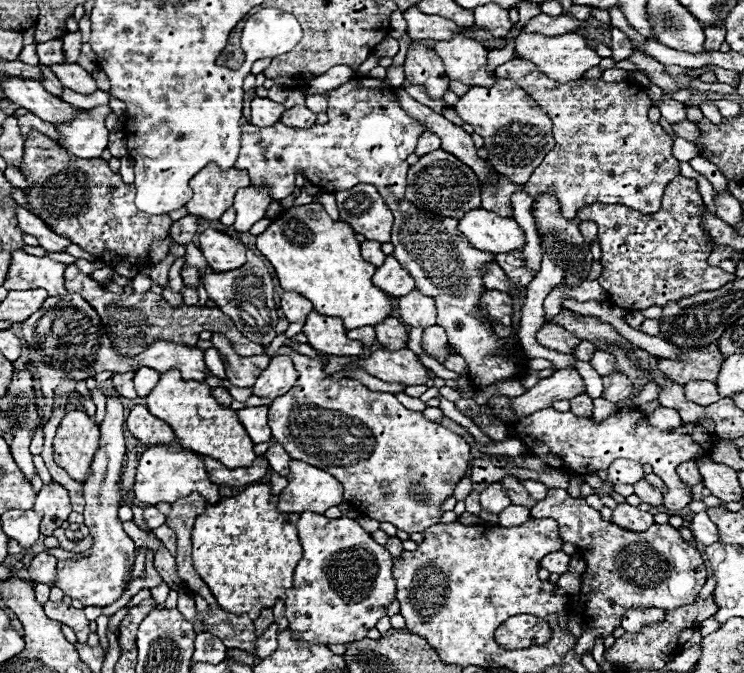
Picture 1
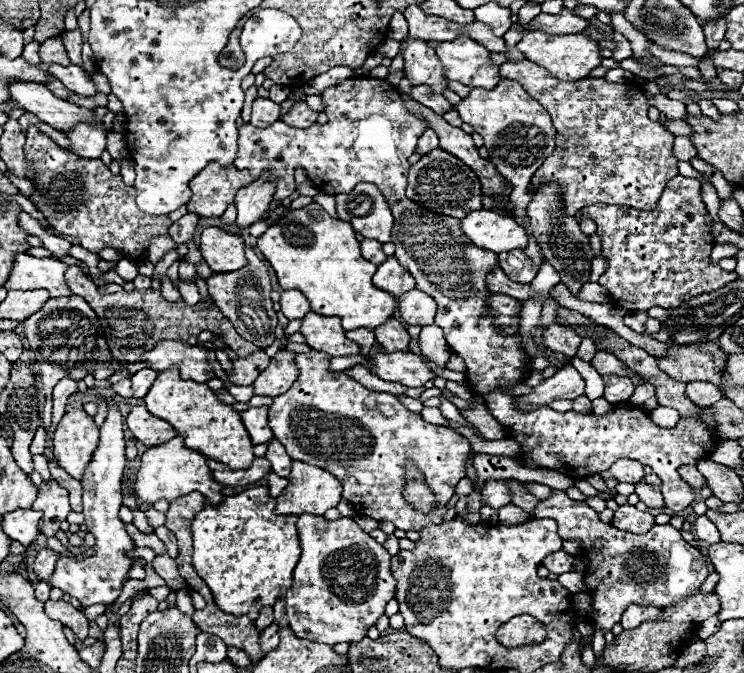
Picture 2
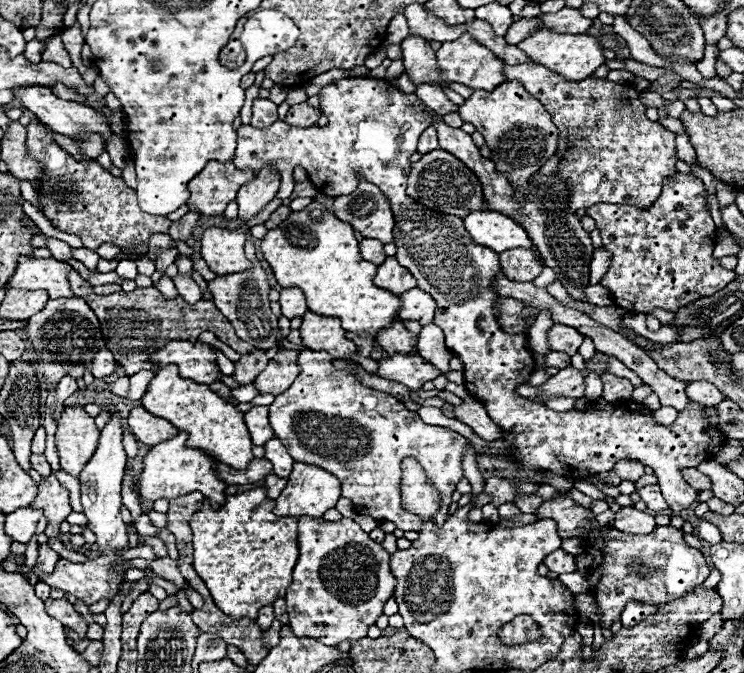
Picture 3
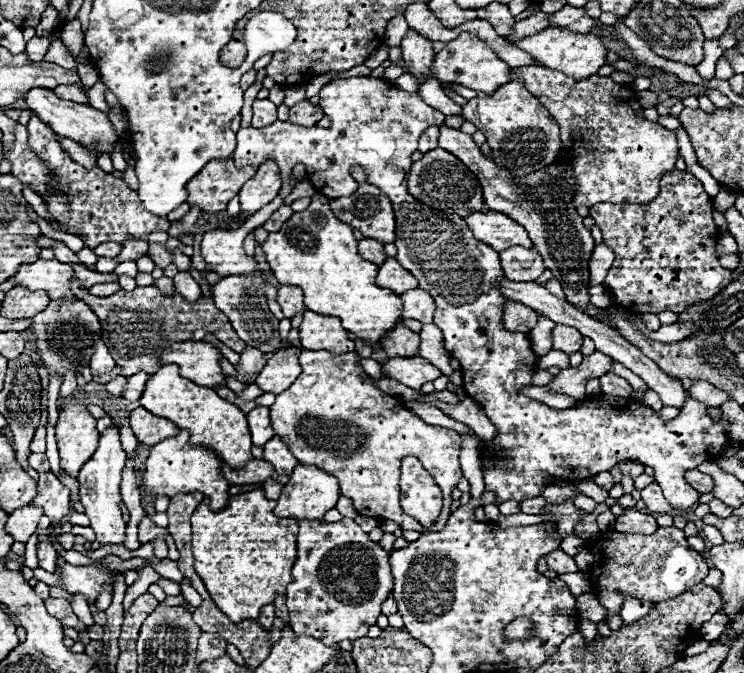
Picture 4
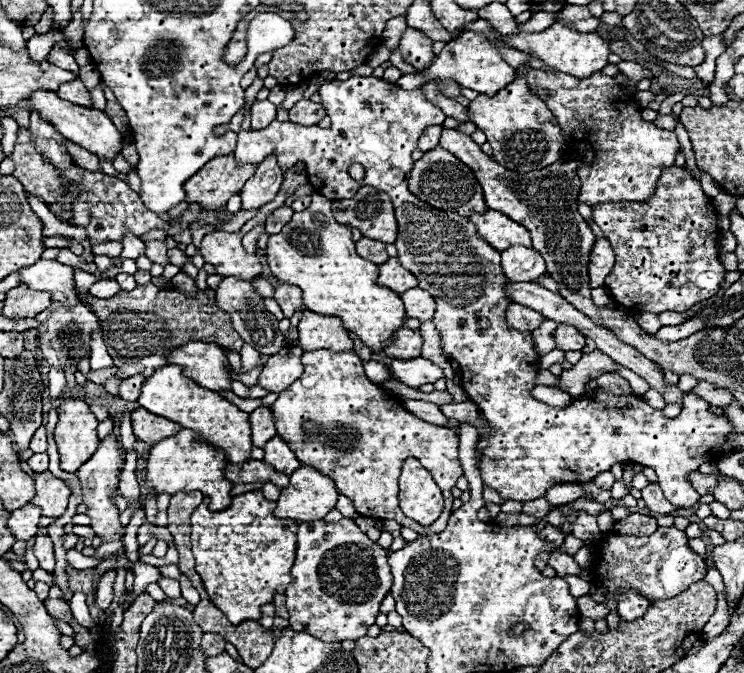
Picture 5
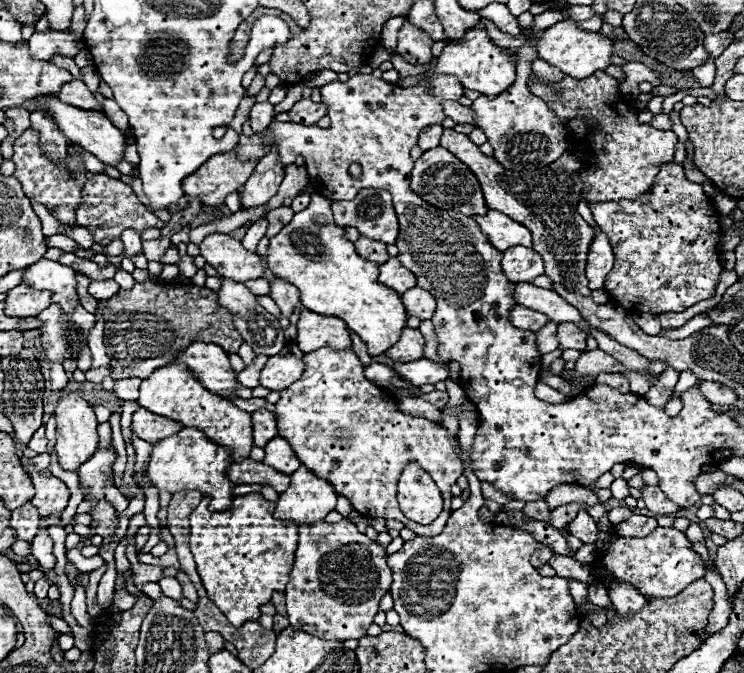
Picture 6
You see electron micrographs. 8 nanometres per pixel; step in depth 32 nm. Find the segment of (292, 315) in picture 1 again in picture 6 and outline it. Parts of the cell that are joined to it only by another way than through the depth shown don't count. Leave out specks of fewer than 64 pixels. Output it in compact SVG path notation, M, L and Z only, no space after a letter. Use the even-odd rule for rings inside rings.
M276 278L274 282L270 282L270 288L272 288L270 298L278 304L280 312L282 312L286 318L292 316L294 308L300 304L300 290L298 290L296 286L280 280L280 278Z

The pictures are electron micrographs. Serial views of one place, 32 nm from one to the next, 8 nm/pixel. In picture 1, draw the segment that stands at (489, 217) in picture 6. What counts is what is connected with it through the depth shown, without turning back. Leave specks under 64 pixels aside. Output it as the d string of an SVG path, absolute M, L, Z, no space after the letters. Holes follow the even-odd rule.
M484 208L466 212L458 220L458 228L468 238L468 242L482 252L504 254L516 248L524 248L526 244L524 230L516 224L516 220L502 218Z

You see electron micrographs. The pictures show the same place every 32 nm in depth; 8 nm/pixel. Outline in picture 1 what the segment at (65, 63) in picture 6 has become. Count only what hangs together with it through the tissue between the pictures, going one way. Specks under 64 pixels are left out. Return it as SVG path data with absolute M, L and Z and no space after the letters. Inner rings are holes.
M50 40L50 42L36 44L36 54L40 58L40 64L64 64L62 40Z

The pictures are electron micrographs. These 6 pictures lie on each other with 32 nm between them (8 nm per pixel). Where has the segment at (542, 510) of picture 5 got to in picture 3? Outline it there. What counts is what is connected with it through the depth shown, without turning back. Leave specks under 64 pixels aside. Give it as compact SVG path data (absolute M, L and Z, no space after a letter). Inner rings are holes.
M518 494L516 496L516 506L524 512L524 514L534 514L536 508L544 502L540 496L526 496L526 494Z

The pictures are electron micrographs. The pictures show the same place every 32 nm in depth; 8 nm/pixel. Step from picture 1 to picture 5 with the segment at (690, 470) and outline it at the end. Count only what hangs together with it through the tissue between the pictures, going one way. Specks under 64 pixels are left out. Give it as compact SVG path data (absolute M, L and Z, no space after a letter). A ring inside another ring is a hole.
M694 472L688 476L690 484L696 488L698 494L712 494L716 478L712 474L702 474L702 472Z

